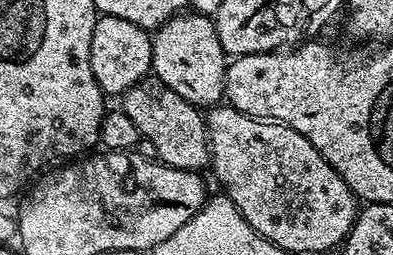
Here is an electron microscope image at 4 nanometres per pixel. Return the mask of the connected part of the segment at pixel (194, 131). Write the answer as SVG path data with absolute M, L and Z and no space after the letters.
M144 79L129 87L127 93L122 94L121 108L133 123L137 123L137 131L140 137L153 142L153 147L157 147L157 158L164 165L171 165L175 169L193 169L203 171L208 168L211 159L211 147L207 144L207 124L202 112L196 106L189 104L177 91L165 87L158 79Z

